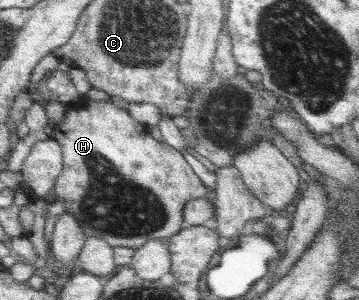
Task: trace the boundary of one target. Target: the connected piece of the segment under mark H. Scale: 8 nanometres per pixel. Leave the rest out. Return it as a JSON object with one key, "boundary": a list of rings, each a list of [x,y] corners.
{"boundary":[[[90,101],[80,109],[68,111],[59,125],[51,125],[54,140],[63,151],[63,168],[56,178],[56,201],[64,203],[65,212],[76,218],[85,237],[103,239],[112,247],[136,249],[150,239],[165,239],[184,227],[183,211],[190,200],[210,196],[211,191],[194,174],[182,154],[164,142],[156,141],[149,128],[134,120],[112,102]]]}

